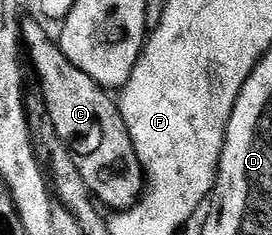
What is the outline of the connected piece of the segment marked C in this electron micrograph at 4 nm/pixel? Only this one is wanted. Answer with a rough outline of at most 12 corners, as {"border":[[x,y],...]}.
{"border":[[43,22],[22,43],[52,131],[97,204],[144,189],[117,100],[64,56]]}

